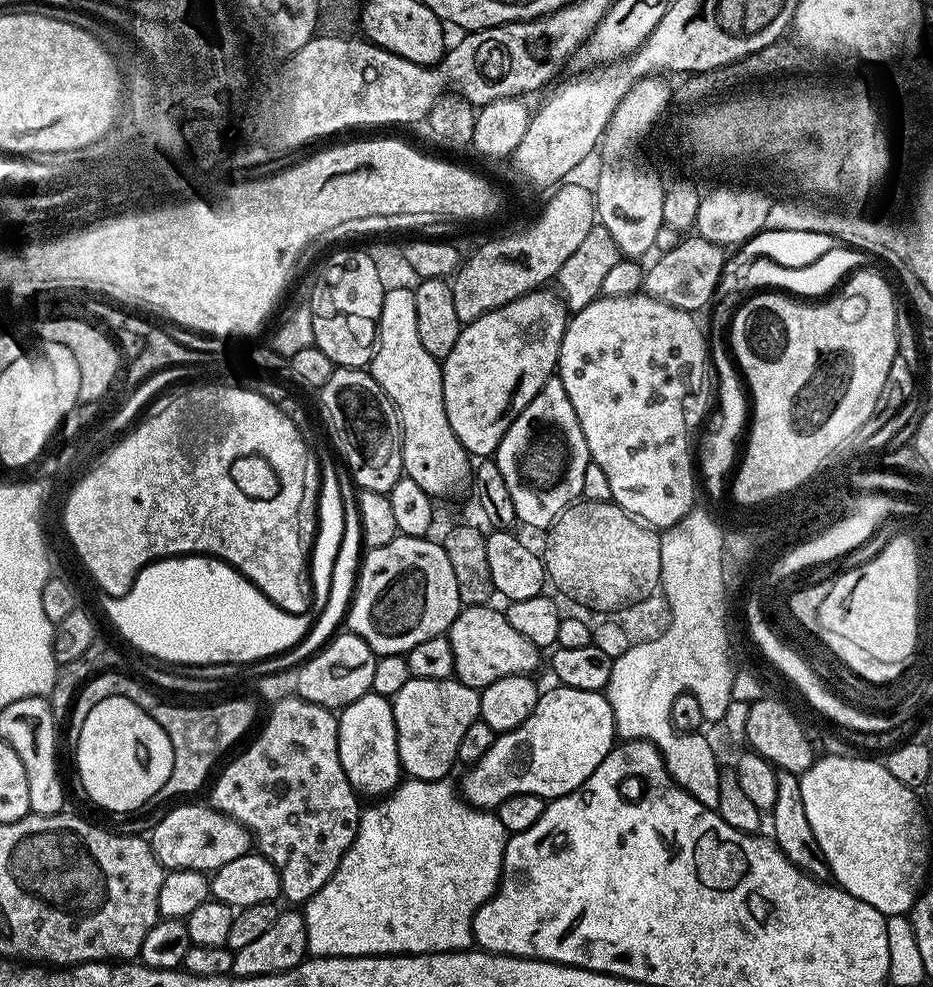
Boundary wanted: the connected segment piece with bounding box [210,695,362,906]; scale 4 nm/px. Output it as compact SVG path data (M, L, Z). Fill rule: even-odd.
M290 695L273 703L268 710L268 721L256 737L251 737L252 745L224 769L221 767L220 777L211 781L210 804L252 833L255 851L278 870L283 899L292 903L289 905L303 906L330 882L334 870L338 870L338 862L342 862L346 850L350 850L358 830L362 804L346 778L346 770L342 770L342 758L338 758L340 722L333 709Z

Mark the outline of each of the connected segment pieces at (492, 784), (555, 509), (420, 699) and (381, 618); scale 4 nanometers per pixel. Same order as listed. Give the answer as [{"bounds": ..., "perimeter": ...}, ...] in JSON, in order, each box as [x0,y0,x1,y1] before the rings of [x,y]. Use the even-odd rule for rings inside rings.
[{"bounds":[459,687,617,810],"perimeter":[[[555,687],[549,692],[541,691],[530,718],[526,718],[526,722],[522,722],[514,730],[499,733],[490,750],[486,750],[486,754],[482,754],[482,758],[478,758],[478,762],[465,771],[468,773],[460,780],[459,791],[473,808],[495,810],[514,794],[534,794],[544,797],[545,801],[570,794],[575,788],[582,786],[582,782],[586,782],[586,778],[590,778],[594,770],[598,770],[602,758],[606,758],[606,754],[617,743],[614,714],[611,713],[610,702],[604,692]]]},{"bounds":[494,375,590,530],"perimeter":[[[552,375],[542,390],[534,394],[534,402],[510,422],[494,459],[498,470],[502,470],[502,478],[506,478],[516,519],[521,524],[547,530],[569,504],[583,497],[582,481],[590,463],[586,434],[578,426],[578,414],[570,406],[566,386],[562,386],[559,375]]]},{"bounds":[391,678,480,780],"perimeter":[[[418,678],[408,680],[406,686],[402,686],[402,690],[398,690],[398,694],[391,697],[391,702],[401,769],[414,780],[445,779],[452,764],[457,763],[458,742],[462,742],[462,734],[466,734],[469,726],[480,719],[480,692],[455,678],[451,680]]]},{"bounds":[347,534,462,657],"perimeter":[[[399,534],[386,542],[386,546],[369,548],[363,553],[351,600],[352,609],[348,612],[347,631],[362,638],[377,657],[404,656],[414,646],[418,646],[418,642],[445,635],[462,607],[458,598],[458,581],[450,567],[450,558],[446,558],[443,543],[436,541],[435,544],[432,538],[423,536]]]}]

